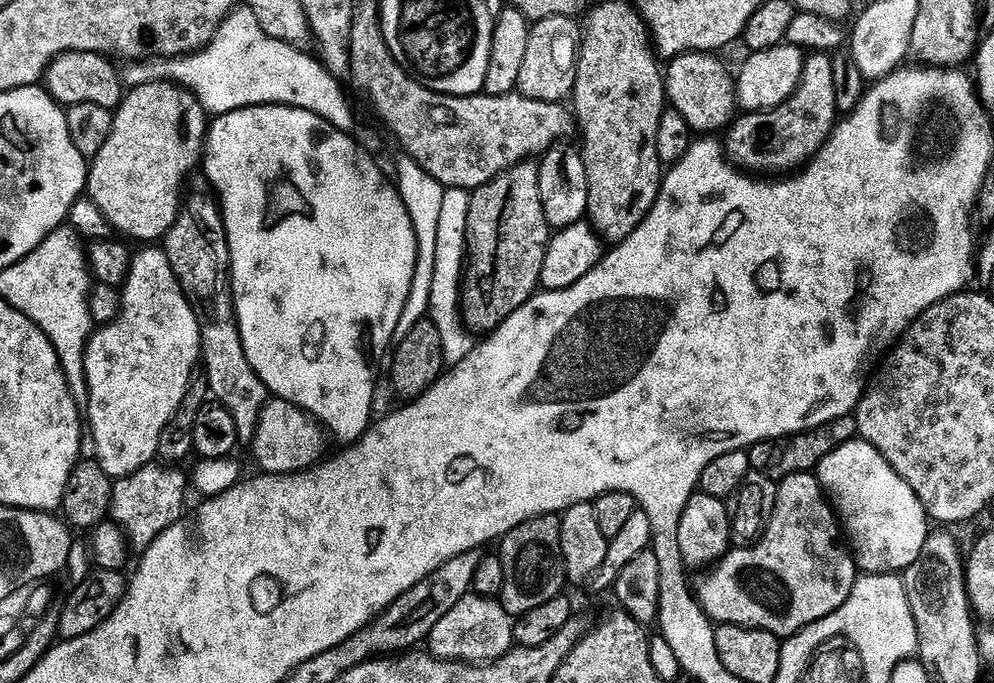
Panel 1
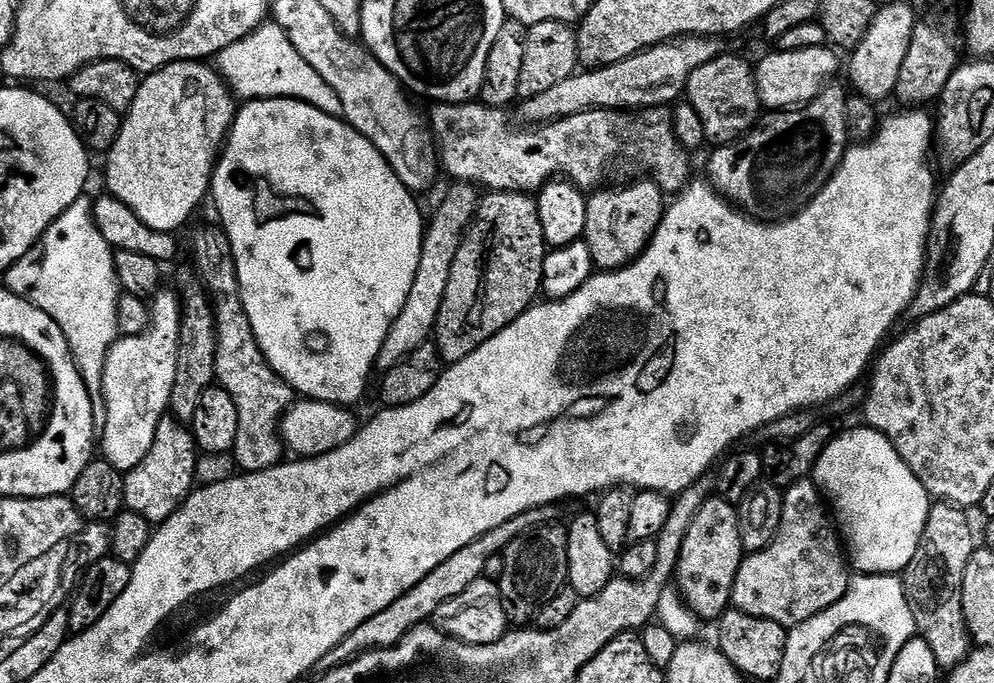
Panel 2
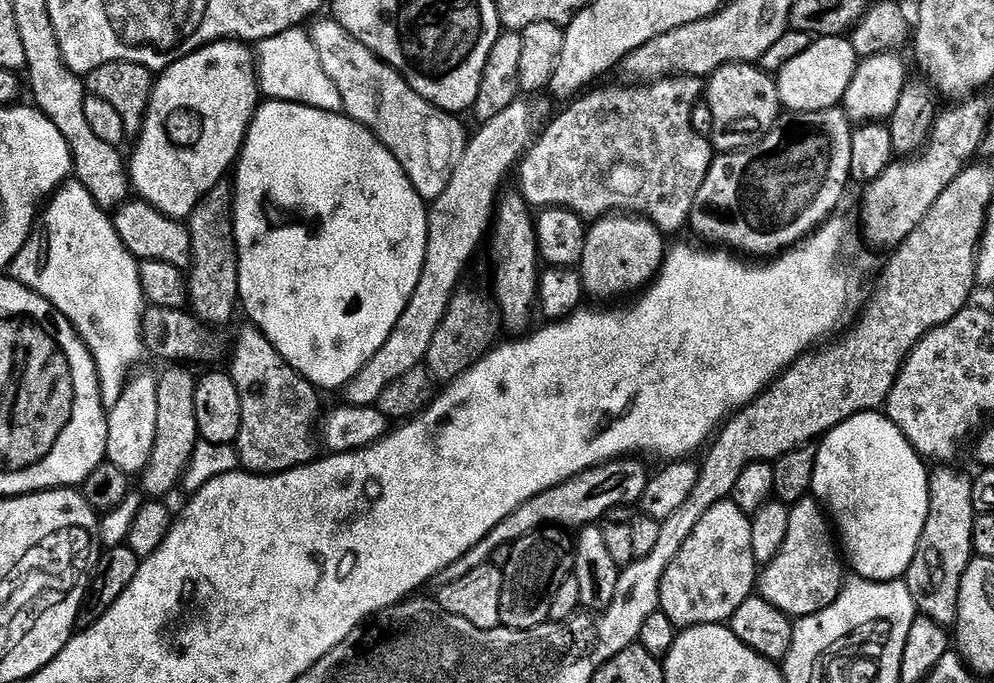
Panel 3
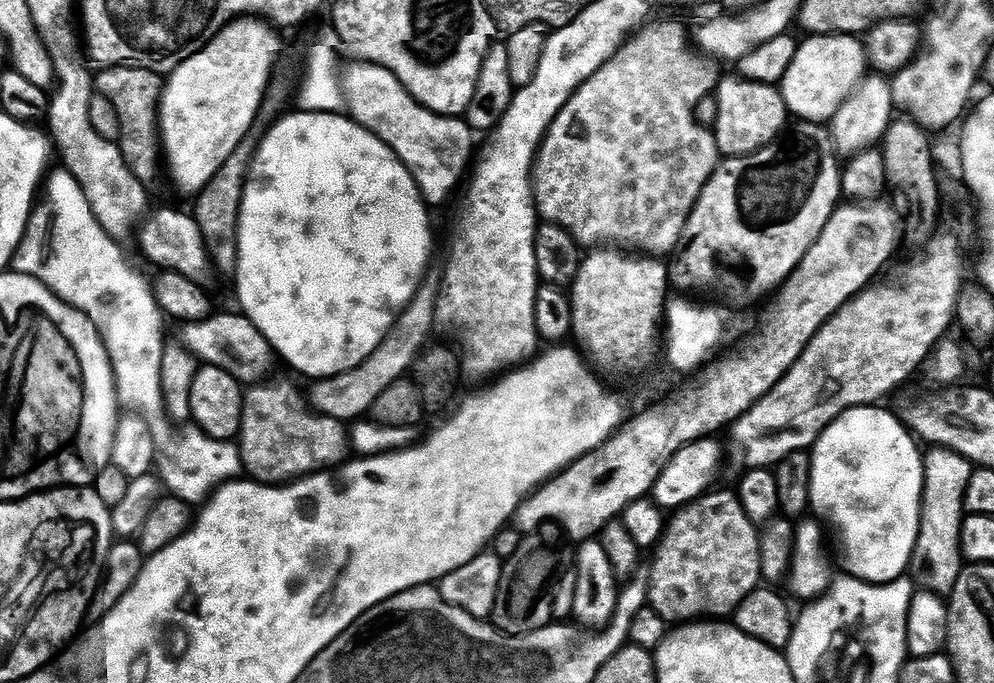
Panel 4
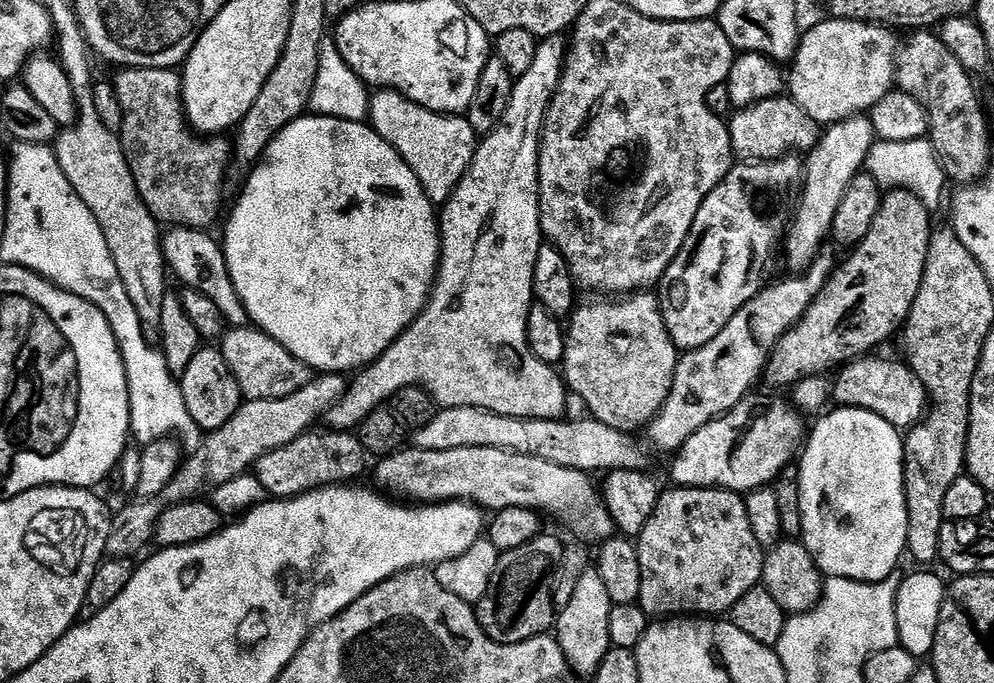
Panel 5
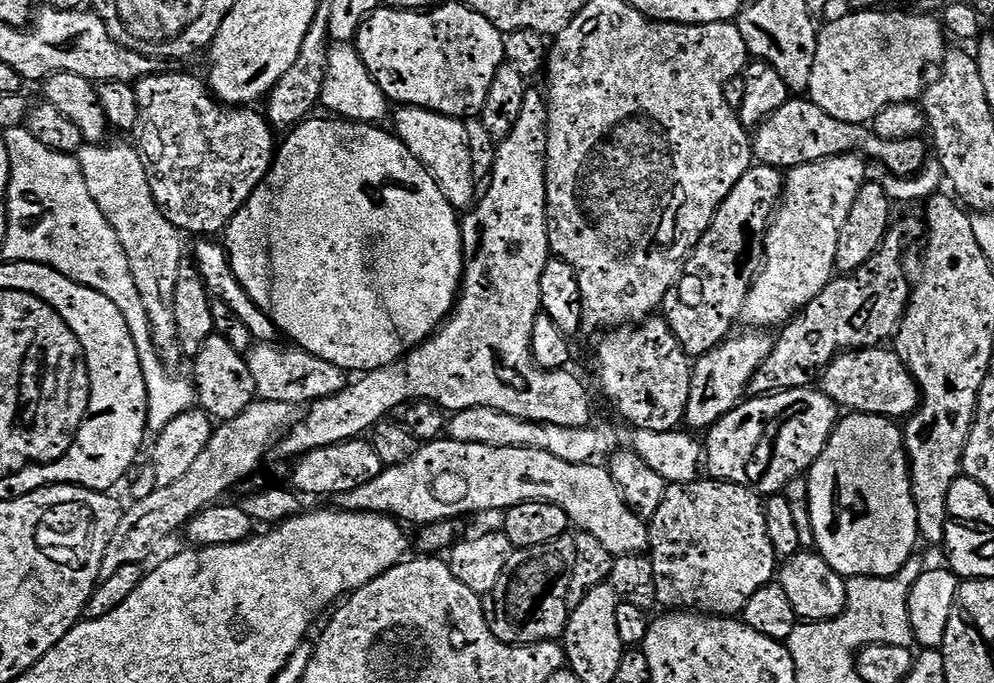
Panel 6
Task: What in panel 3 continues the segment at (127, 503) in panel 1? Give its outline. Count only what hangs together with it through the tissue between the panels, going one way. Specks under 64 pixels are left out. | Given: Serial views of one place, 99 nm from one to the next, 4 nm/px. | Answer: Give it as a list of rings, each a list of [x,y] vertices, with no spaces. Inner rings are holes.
[[[172,366],[168,373],[158,380],[158,428],[152,457],[144,467],[142,492],[148,498],[168,498],[172,491],[181,487],[184,474],[191,462],[198,441],[198,418],[194,410],[194,394],[196,393],[197,377],[187,372],[187,367]]]

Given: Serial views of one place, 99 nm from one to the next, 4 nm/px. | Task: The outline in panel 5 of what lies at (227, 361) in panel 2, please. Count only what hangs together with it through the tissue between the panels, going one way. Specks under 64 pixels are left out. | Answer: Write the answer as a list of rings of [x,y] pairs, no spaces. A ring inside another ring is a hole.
[[[327,430],[302,433],[294,442],[270,450],[254,465],[254,475],[265,493],[272,498],[304,496],[319,488],[333,488],[336,484],[356,482],[368,464],[370,453],[363,440],[352,430]]]

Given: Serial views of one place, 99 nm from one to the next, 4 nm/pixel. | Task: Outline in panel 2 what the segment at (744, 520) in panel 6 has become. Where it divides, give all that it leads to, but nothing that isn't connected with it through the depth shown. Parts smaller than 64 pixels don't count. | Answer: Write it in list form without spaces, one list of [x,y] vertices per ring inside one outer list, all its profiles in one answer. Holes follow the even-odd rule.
[[[710,498],[690,522],[690,528],[686,530],[686,538],[682,542],[680,557],[674,569],[674,584],[680,596],[686,602],[686,606],[695,614],[701,622],[719,621],[723,612],[729,611],[732,601],[732,586],[740,564],[744,561],[746,553],[742,546],[742,534],[740,533],[740,514],[737,505],[731,500]]]

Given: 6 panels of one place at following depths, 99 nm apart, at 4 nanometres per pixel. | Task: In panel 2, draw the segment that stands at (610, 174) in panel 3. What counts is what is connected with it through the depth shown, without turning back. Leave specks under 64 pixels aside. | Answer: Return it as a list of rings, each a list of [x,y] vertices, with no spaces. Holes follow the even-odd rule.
[[[479,102],[462,104],[437,103],[430,116],[430,131],[436,141],[438,164],[453,177],[456,182],[467,182],[493,192],[539,193],[550,180],[561,176],[579,186],[582,190],[596,190],[605,183],[604,180],[617,164],[624,168],[627,164],[637,164],[641,173],[647,174],[661,192],[675,194],[690,183],[693,175],[692,164],[688,161],[688,152],[680,145],[676,132],[672,129],[672,116],[664,106],[646,108],[629,114],[624,110],[611,108],[594,108],[590,112],[566,116],[553,120],[547,126],[536,126],[533,132],[500,132],[501,109],[489,108]]]

